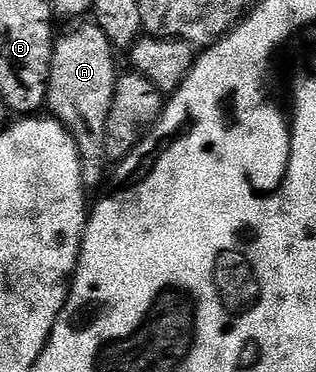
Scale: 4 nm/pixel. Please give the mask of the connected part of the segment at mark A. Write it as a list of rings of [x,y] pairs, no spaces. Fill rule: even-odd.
[[[79,23],[55,42],[51,60],[51,79],[47,88],[46,112],[61,122],[73,135],[83,160],[84,186],[92,187],[103,177],[105,166],[105,127],[109,107],[115,94],[115,57],[117,50],[111,46],[105,31],[94,23]]]

